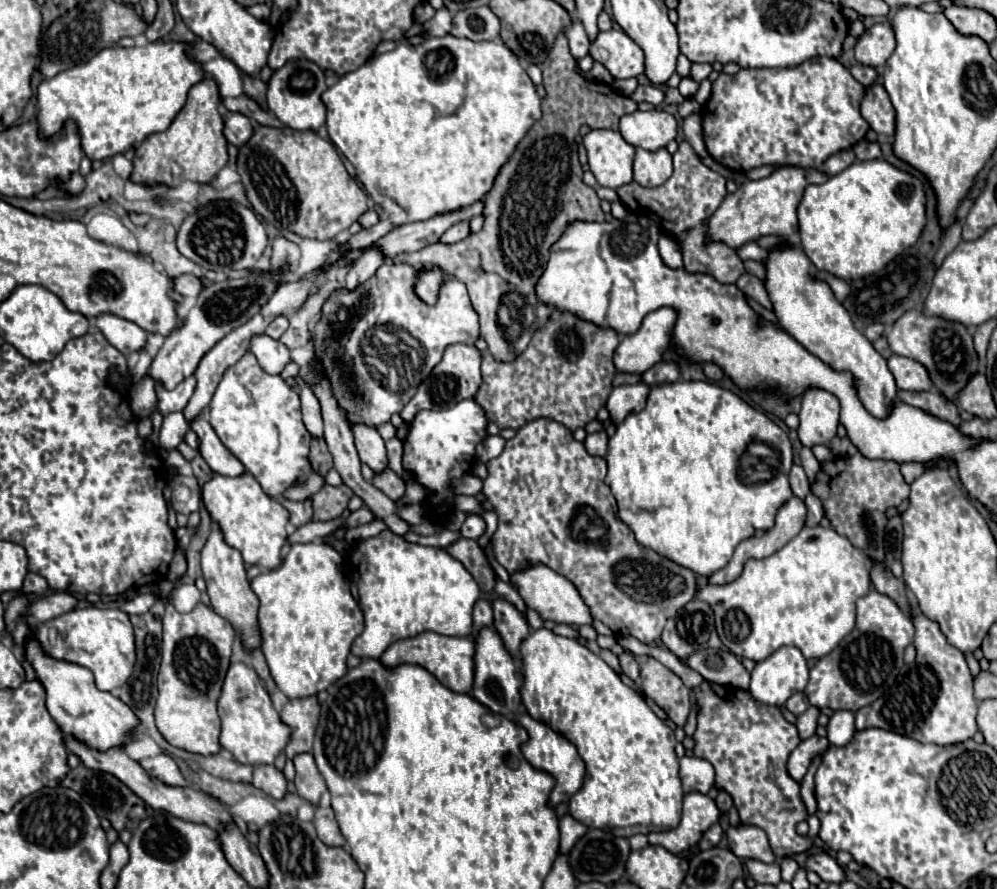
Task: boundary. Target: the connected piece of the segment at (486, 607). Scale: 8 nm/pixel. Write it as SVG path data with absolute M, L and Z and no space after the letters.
M478 598L474 604L474 636L482 626L492 626L492 606L488 600Z

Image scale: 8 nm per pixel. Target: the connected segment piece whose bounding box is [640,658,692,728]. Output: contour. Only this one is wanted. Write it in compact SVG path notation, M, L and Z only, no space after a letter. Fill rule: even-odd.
M648 658L646 664L642 664L640 676L646 694L668 714L668 718L678 728L684 728L692 708L690 688L684 686L684 682L656 658Z

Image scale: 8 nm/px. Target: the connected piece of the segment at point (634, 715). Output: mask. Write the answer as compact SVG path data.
M548 628L534 630L520 644L524 666L522 702L532 718L544 720L550 728L564 734L576 744L586 762L586 778L582 788L570 796L568 808L574 820L588 828L600 828L624 838L634 834L662 832L678 826L682 812L680 764L674 754L674 732L648 708L648 704L626 686L618 674L592 650L580 646L574 638L554 634Z

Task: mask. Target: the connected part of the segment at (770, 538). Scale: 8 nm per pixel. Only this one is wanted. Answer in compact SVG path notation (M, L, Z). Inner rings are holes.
M792 496L776 514L776 522L760 538L748 538L738 544L732 560L718 572L710 576L710 584L726 584L740 576L742 564L748 558L766 558L790 542L806 524L806 504L804 500Z

